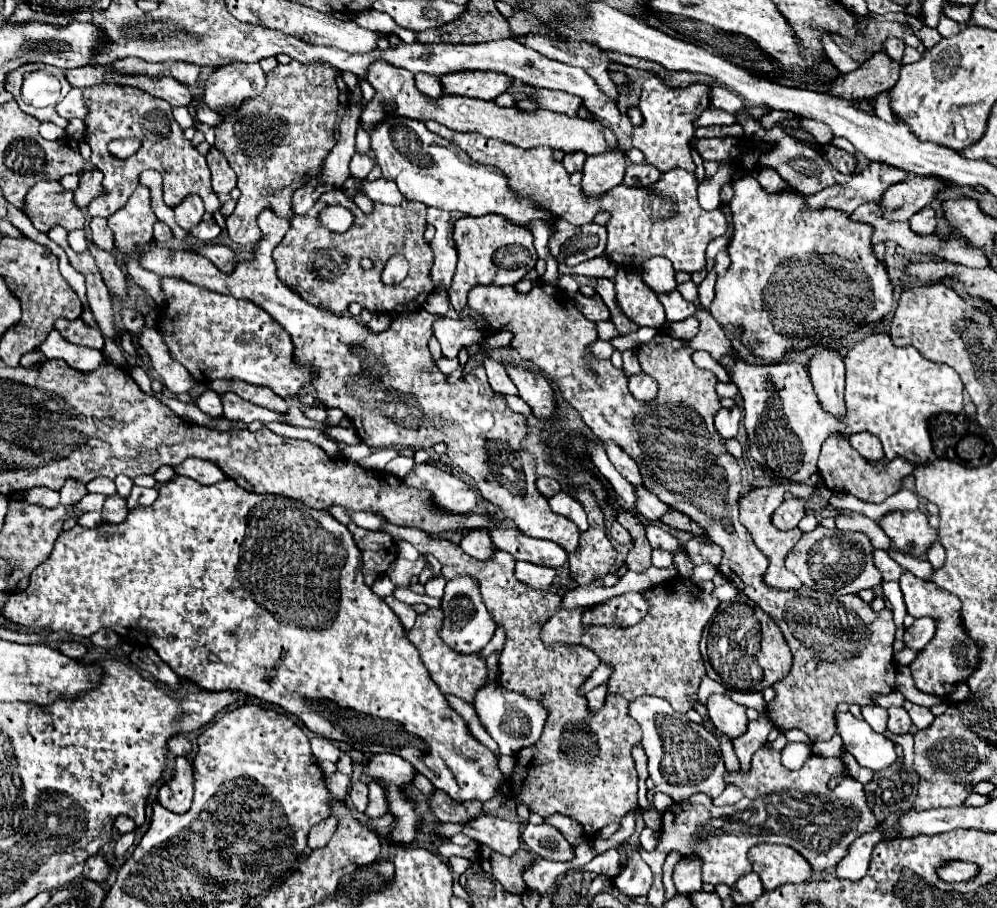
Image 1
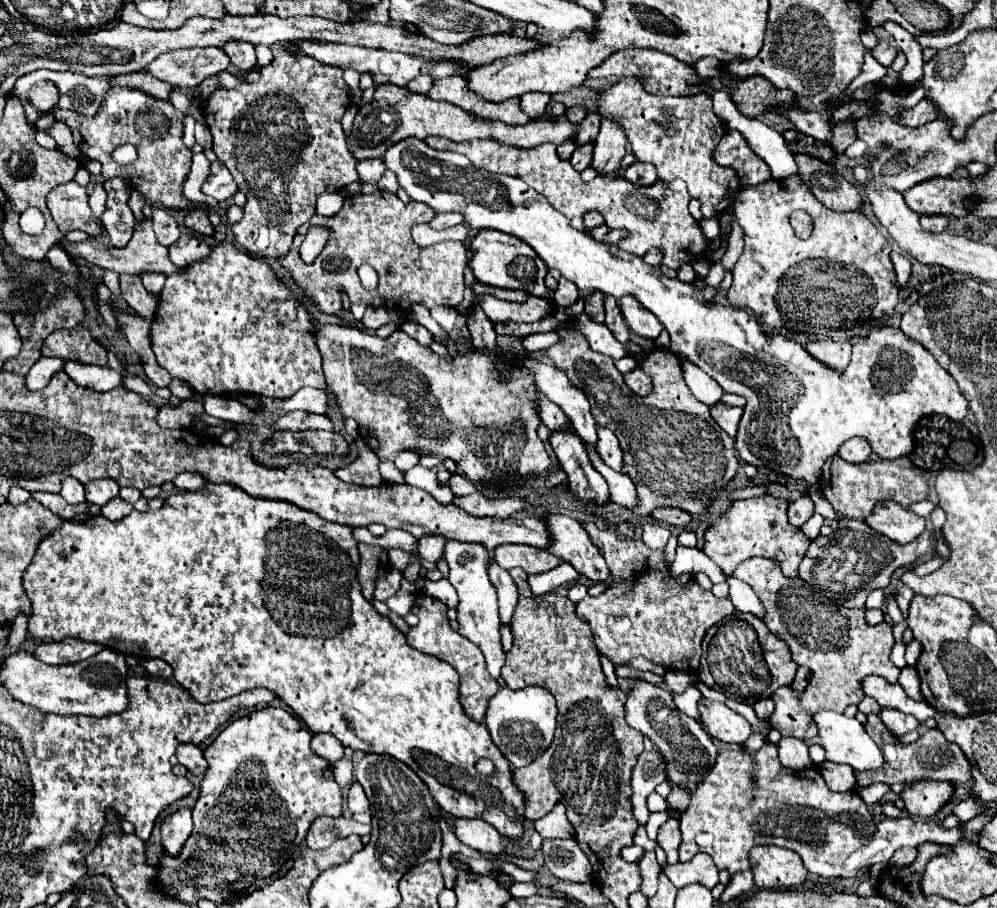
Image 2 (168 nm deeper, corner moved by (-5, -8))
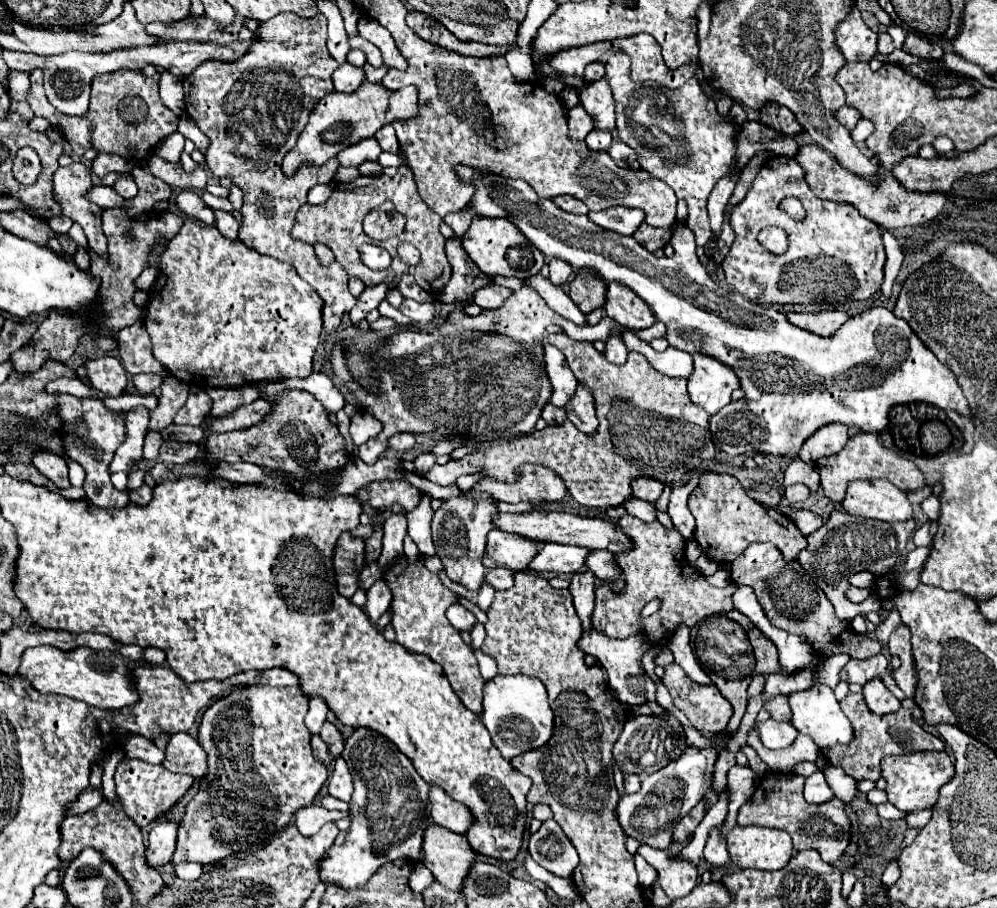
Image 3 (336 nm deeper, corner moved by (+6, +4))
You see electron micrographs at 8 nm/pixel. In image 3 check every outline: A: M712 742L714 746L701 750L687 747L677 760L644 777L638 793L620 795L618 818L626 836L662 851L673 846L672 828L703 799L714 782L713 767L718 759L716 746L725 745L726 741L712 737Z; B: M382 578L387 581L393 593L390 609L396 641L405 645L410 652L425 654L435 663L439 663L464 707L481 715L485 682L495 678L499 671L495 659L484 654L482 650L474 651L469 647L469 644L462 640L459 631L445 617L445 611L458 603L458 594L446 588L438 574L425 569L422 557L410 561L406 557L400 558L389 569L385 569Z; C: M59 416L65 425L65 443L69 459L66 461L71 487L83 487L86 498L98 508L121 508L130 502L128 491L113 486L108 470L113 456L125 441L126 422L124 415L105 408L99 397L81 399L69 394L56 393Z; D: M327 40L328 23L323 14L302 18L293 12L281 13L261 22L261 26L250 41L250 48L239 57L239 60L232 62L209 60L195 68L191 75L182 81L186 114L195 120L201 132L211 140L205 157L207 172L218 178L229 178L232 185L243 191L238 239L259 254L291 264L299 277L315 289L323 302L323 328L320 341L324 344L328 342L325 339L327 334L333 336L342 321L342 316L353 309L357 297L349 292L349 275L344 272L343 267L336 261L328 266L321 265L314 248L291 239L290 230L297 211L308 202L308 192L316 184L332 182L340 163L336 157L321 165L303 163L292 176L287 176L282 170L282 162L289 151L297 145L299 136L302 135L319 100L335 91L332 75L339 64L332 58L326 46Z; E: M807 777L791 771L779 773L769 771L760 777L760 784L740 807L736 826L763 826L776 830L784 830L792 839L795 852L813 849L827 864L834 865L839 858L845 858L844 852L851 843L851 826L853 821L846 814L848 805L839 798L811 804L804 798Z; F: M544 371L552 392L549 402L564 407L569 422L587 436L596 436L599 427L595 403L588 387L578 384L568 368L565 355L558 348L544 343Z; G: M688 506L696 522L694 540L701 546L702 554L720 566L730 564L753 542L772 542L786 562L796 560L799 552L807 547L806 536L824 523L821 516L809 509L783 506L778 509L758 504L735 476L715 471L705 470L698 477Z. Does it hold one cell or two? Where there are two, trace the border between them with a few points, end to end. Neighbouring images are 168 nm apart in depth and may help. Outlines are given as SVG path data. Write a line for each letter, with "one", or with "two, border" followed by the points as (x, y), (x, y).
A: one
B: two, border (474, 651), (473, 655), (476, 658), (480, 674), (486, 680)
C: two, border (69, 457), (71, 460), (75, 460), (85, 471), (82, 486)
D: one
E: one
F: two, border (578, 384), (572, 396), (564, 407)
G: two, border (780, 508), (793, 522), (805, 537)

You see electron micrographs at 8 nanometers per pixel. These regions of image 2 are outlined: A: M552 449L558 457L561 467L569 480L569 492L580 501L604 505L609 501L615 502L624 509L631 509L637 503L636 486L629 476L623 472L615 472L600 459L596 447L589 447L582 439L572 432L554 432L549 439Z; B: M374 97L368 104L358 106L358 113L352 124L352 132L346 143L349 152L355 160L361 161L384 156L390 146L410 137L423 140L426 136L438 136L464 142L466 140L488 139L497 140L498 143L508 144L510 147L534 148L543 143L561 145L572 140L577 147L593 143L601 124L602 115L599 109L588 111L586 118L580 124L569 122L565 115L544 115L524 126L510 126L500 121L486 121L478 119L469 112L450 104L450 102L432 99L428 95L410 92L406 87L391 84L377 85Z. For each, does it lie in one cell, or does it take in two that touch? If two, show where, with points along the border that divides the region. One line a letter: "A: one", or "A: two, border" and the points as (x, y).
A: two, border (584, 443), (583, 447), (589, 462), (606, 481), (609, 500)
B: one

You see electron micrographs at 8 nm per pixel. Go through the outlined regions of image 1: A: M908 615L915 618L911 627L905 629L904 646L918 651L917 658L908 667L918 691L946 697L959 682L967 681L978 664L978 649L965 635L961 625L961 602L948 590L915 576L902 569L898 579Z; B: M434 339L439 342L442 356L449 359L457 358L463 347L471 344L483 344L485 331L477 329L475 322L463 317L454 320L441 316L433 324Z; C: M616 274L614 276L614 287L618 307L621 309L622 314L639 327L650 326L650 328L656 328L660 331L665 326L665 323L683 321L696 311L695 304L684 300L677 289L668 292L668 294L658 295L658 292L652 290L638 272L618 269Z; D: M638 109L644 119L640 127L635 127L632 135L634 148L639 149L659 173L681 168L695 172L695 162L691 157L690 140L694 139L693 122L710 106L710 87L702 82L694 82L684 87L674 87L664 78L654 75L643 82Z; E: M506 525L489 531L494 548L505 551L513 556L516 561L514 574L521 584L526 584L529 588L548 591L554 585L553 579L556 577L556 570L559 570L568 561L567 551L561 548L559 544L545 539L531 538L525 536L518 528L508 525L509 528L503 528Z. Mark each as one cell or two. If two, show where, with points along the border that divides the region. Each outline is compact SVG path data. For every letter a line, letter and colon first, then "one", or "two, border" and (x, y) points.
A: two, border (915, 619), (921, 616), (930, 616), (936, 620), (934, 634), (918, 651)
B: one
C: two, border (658, 295), (657, 299), (665, 312), (665, 319), (667, 321)
D: one
E: two, border (516, 561), (528, 561), (552, 567), (555, 570)

